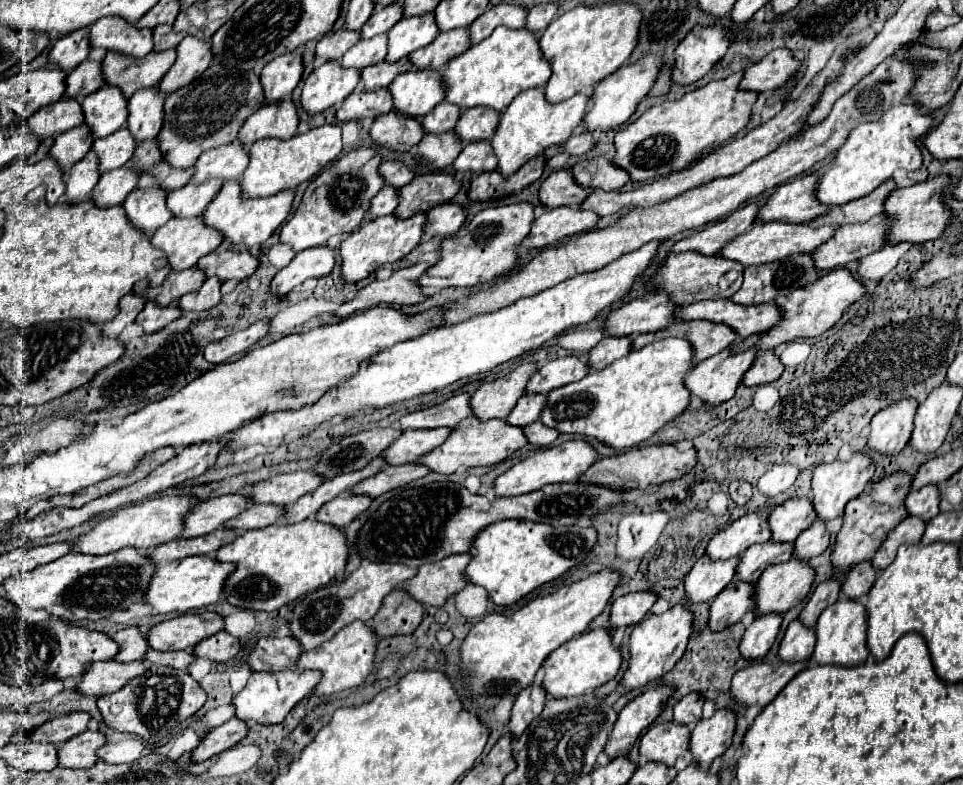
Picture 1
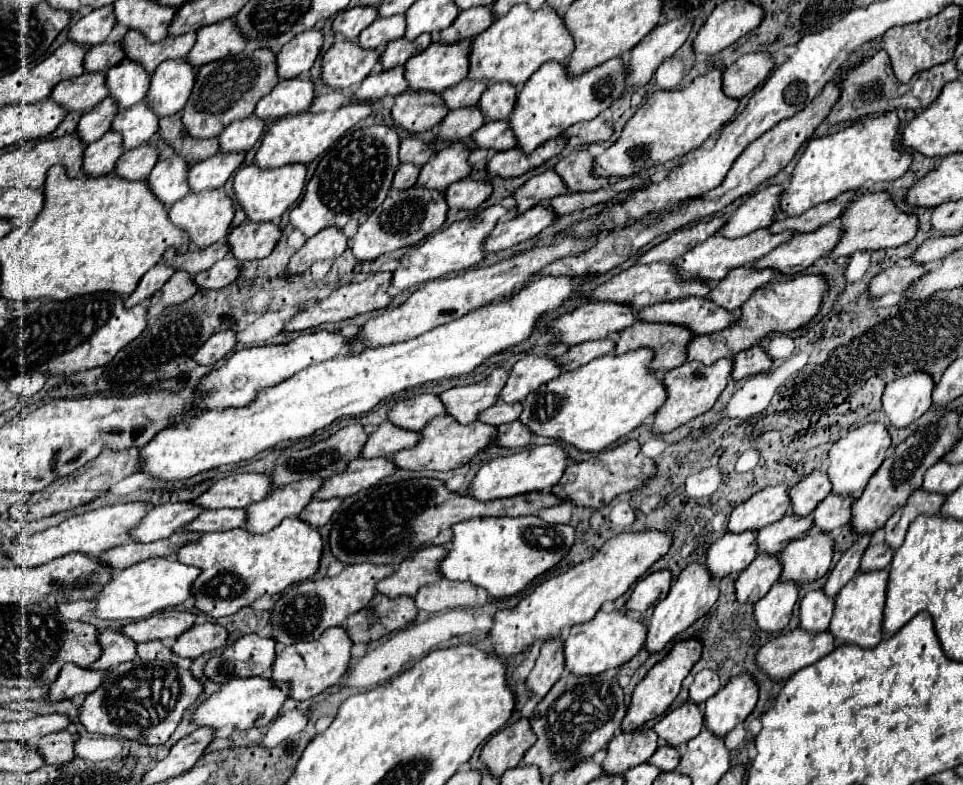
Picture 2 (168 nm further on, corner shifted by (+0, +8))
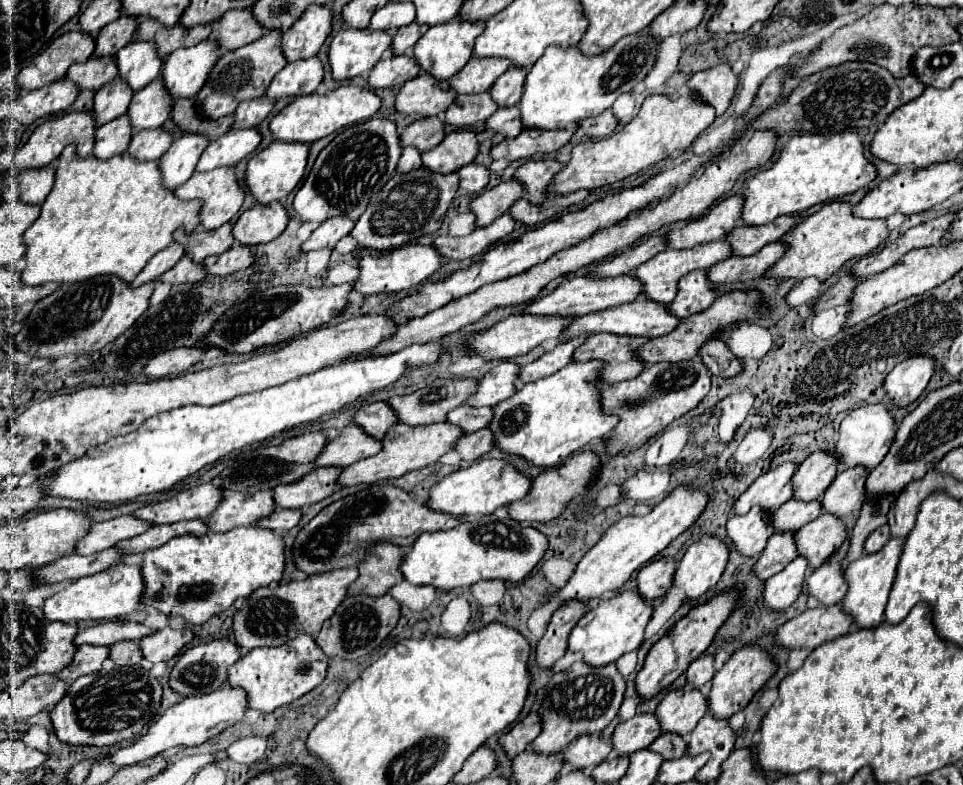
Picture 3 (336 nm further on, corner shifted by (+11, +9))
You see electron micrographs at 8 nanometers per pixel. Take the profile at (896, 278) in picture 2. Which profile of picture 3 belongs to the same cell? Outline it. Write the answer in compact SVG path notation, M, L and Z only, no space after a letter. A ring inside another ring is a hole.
M851 273L843 275L835 287L831 287L829 291L825 291L825 293L817 299L817 303L815 303L815 313L823 311L823 309L829 309L829 307L835 307L835 305L849 303L851 297L853 297L853 289L855 289L857 283L861 283L859 277L853 277Z

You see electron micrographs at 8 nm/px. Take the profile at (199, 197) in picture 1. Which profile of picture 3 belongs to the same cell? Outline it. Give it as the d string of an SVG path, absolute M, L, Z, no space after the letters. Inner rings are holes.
M229 129L229 133L207 145L195 165L195 171L205 173L217 167L233 167L243 157L253 153L259 143L261 135L257 129Z

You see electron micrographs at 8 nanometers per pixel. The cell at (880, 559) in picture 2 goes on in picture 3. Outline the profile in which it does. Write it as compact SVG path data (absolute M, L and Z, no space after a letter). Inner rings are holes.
M883 525L883 527L879 527L877 531L873 531L873 533L869 535L869 539L865 541L865 553L867 553L867 555L873 555L873 553L881 551L881 549L887 545L887 541L889 541L889 527Z

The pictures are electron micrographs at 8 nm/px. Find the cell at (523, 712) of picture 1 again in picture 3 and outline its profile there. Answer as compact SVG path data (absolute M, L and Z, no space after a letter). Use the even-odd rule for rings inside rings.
M569 601L569 605L563 603L553 613L549 627L535 651L535 661L541 669L551 669L557 663L557 659L565 655L569 631L573 629L573 625L579 621L583 613L585 613L585 605L581 601Z

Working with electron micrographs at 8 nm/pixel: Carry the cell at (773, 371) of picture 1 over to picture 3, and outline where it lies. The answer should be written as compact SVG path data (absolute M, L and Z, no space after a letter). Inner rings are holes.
M709 339L701 347L701 357L703 357L703 363L707 365L707 369L717 377L735 377L743 371L741 359L733 357L733 353L729 353L725 341L721 341L721 339Z

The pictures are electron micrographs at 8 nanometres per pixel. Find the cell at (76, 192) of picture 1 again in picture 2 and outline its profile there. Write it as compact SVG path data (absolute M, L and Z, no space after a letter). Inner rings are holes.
M106 132L100 140L86 146L84 174L102 176L112 174L118 158L124 154L120 132Z

